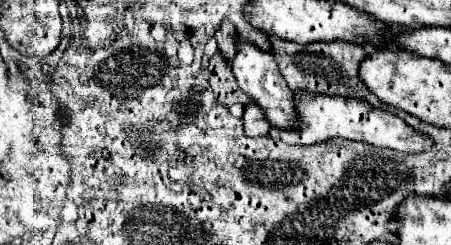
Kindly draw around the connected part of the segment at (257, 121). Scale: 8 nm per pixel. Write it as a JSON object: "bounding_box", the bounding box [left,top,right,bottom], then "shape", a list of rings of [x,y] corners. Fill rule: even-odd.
{"bounding_box":[244,103,270,137],"shape":[[[248,103],[244,107],[244,133],[248,137],[260,137],[260,135],[268,135],[270,131],[270,123],[266,123],[266,117],[262,115],[262,109],[256,103]]]}

